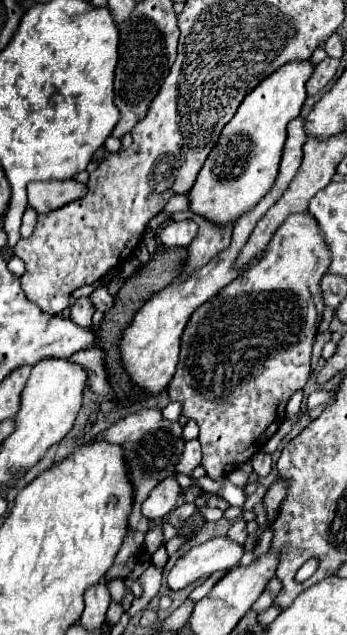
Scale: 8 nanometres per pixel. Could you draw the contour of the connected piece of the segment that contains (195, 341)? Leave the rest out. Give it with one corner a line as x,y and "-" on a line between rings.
308,211
294,213
276,229
264,257
214,295
214,299
198,307
190,317
182,335
180,363
168,385
168,393
170,401
182,403
184,417
194,419
200,427
198,441
204,453
202,467
208,477
224,477
260,453
286,419
284,413
290,395
304,389
310,377
312,345
324,311
320,281
328,273
328,267
330,247
318,229
316,217

